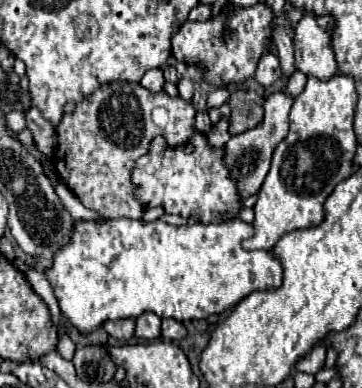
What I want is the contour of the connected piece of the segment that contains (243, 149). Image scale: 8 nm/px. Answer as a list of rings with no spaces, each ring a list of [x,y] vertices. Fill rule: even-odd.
[[[278,90],[272,92],[266,102],[264,102],[264,122],[248,132],[236,134],[226,142],[226,166],[230,168],[232,178],[238,182],[238,190],[244,198],[256,194],[268,174],[270,168],[270,160],[272,160],[272,152],[274,146],[278,146],[278,142],[282,142],[288,134],[288,114],[290,108],[294,104],[294,98],[286,94],[286,90]]]

